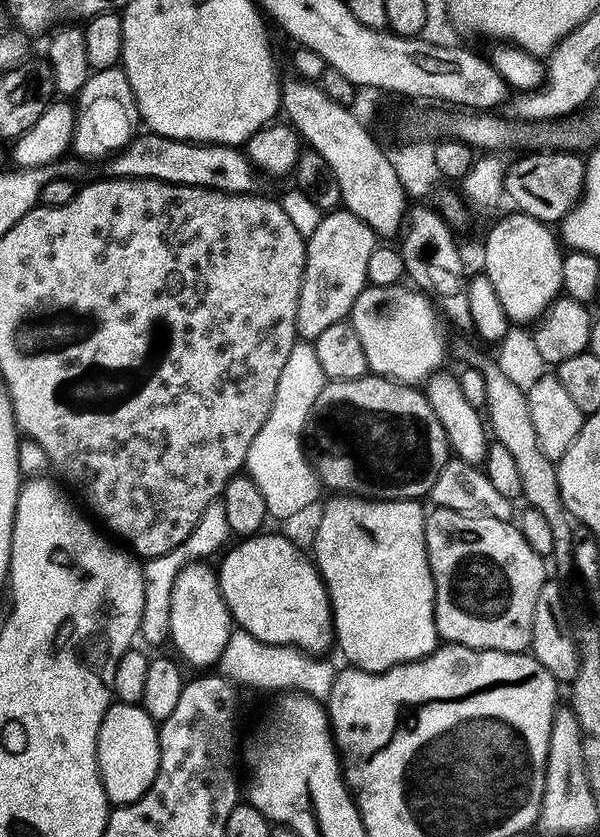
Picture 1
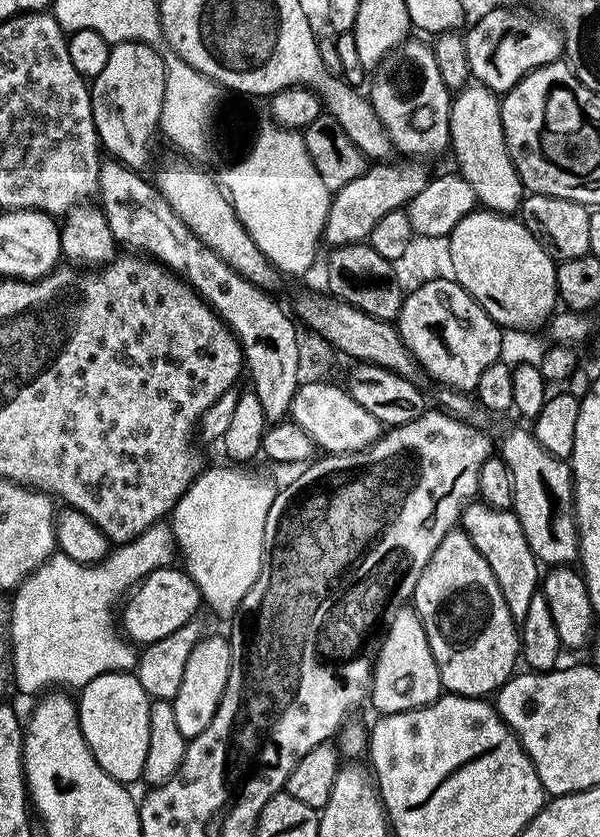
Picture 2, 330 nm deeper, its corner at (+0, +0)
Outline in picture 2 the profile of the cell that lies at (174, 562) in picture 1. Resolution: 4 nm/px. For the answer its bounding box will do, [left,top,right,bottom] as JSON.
[10,522,174,694]

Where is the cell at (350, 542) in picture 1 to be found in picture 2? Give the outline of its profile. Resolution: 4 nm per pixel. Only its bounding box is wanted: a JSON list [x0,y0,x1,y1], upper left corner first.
[370,606,442,714]

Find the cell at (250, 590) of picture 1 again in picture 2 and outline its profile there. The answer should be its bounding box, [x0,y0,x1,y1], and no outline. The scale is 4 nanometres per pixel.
[118,566,202,646]

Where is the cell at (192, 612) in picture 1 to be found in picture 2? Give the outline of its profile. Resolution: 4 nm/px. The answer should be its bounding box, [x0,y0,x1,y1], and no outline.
[172,635,232,741]

